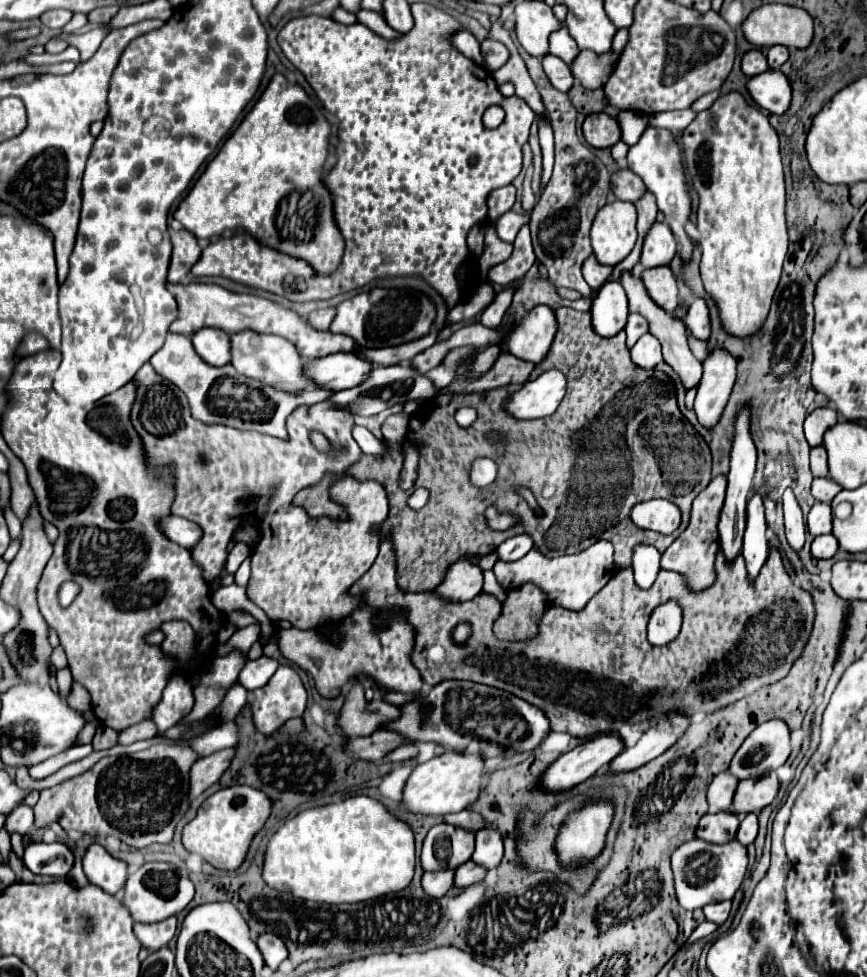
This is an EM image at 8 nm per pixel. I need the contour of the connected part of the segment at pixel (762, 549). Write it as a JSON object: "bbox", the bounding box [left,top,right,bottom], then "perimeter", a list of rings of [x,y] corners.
{"bbox":[742,495,768,583],"perimeter":[[[752,495],[748,501],[748,521],[746,521],[746,533],[744,533],[744,547],[742,557],[746,561],[748,581],[752,583],[762,565],[768,557],[768,541],[766,541],[766,519],[764,519],[764,505],[760,495]]]}

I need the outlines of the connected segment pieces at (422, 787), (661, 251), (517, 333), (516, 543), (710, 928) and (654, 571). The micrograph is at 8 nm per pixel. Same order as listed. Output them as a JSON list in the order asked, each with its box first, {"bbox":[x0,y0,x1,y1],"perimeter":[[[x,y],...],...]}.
[{"bbox":[404,751,484,815],"perimeter":[[[452,751],[440,757],[432,757],[430,761],[420,763],[408,777],[404,789],[404,805],[408,811],[424,815],[446,815],[464,811],[478,799],[484,787],[482,771],[484,771],[484,757],[480,757],[480,753]]]},{"bbox":[640,223,678,269],"perimeter":[[[654,223],[654,227],[648,231],[646,241],[644,241],[640,265],[644,269],[664,267],[672,263],[676,253],[678,253],[678,243],[670,227],[664,223]]]},{"bbox":[503,305,554,364],"perimeter":[[[538,305],[522,319],[520,325],[503,341],[503,345],[517,358],[536,364],[546,357],[554,335],[554,311],[546,305]]]},{"bbox":[496,535,532,561],"perimeter":[[[516,535],[512,539],[506,539],[498,549],[496,555],[500,561],[516,561],[524,557],[532,549],[532,539],[528,535]]]},{"bbox":[690,921,718,941],"perimeter":[[[704,921],[704,923],[700,923],[700,925],[698,925],[698,929],[696,929],[696,931],[694,931],[690,937],[692,937],[692,941],[694,941],[694,937],[696,937],[696,941],[698,941],[698,939],[704,939],[704,937],[712,935],[716,929],[718,929],[718,925],[716,925],[716,923]]]},{"bbox":[632,545,660,589],"perimeter":[[[636,545],[636,549],[632,551],[632,571],[634,581],[640,589],[652,587],[660,571],[660,551],[648,545]]]}]

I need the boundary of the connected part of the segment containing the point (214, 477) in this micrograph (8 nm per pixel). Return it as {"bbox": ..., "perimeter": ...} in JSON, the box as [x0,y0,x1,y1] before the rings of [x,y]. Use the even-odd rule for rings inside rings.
{"bbox":[130,363,438,629],"perimeter":[[[144,363],[140,371],[134,377],[136,381],[136,401],[130,411],[130,421],[136,433],[142,439],[144,447],[144,461],[150,471],[156,471],[156,467],[174,467],[174,489],[176,497],[170,507],[170,511],[178,517],[190,519],[200,525],[202,537],[200,541],[190,549],[192,559],[196,565],[202,569],[204,581],[214,581],[214,577],[220,575],[224,567],[224,555],[228,553],[228,543],[232,539],[232,533],[240,527],[244,519],[254,519],[260,531],[260,543],[252,551],[252,577],[246,585],[246,597],[258,605],[272,621],[290,621],[292,627],[296,629],[312,629],[330,617],[348,617],[358,605],[356,597],[348,597],[348,589],[372,567],[376,555],[378,555],[378,545],[380,537],[376,533],[376,527],[388,517],[388,499],[382,489],[382,485],[374,481],[356,481],[352,477],[342,477],[334,487],[332,487],[332,499],[338,501],[340,505],[346,507],[348,521],[334,521],[330,517],[320,517],[320,521],[312,521],[306,511],[300,507],[292,507],[292,497],[308,485],[314,485],[324,477],[324,473],[330,469],[332,473],[346,473],[346,469],[360,459],[360,447],[352,439],[352,425],[354,425],[354,415],[376,415],[384,411],[386,407],[392,407],[396,403],[406,403],[406,401],[420,401],[420,399],[430,399],[432,395],[438,393],[434,383],[426,377],[416,373],[412,367],[404,365],[392,365],[392,367],[374,367],[370,377],[346,391],[334,393],[330,399],[332,401],[322,401],[318,405],[302,405],[300,409],[292,411],[286,420],[288,441],[280,441],[268,435],[260,435],[256,431],[238,431],[226,425],[204,425],[198,419],[192,419],[190,407],[186,403],[184,393],[170,383],[168,379],[160,377],[150,363]],[[312,429],[324,433],[328,441],[336,443],[336,449],[340,453],[320,453],[312,441],[310,433]],[[270,503],[270,511],[264,511],[264,505]]]}

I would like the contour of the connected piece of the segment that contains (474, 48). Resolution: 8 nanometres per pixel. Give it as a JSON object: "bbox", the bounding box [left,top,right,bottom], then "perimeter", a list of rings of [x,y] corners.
{"bbox":[454,31,484,67],"perimeter":[[[460,31],[454,37],[454,47],[458,47],[470,61],[474,61],[476,65],[484,67],[484,59],[482,59],[482,51],[480,51],[480,41],[470,31]]]}

